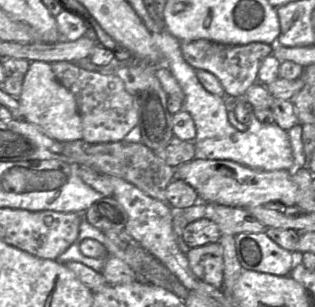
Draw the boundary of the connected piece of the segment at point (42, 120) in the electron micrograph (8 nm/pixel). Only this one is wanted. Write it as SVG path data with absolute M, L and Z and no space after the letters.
M31 61L23 77L22 89L17 97L22 119L37 126L50 138L59 142L82 140L82 123L73 94L55 77L51 63Z

